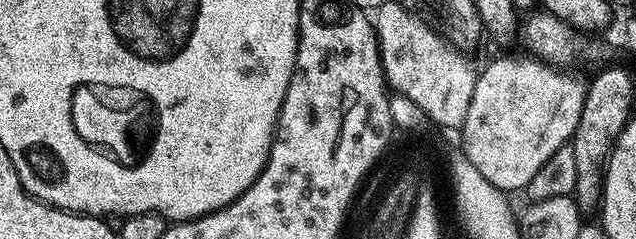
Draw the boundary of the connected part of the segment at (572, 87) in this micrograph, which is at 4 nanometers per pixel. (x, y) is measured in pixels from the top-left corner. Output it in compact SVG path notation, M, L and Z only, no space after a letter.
M532 56L525 58L497 58L477 75L475 92L471 96L471 108L467 108L465 125L465 147L463 153L471 164L483 174L491 184L504 192L524 191L525 185L547 164L547 160L559 147L572 139L579 124L579 112L583 112L585 99L584 81L564 74L564 69L538 60Z

